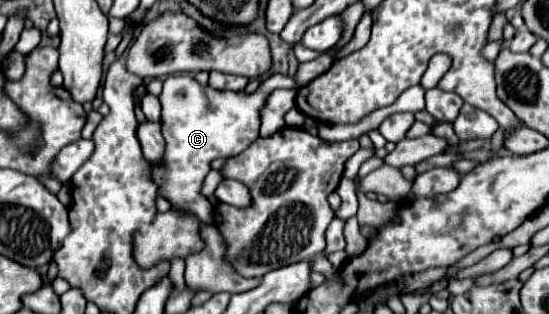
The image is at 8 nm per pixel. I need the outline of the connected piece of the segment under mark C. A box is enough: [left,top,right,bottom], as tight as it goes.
[151,74,295,224]

